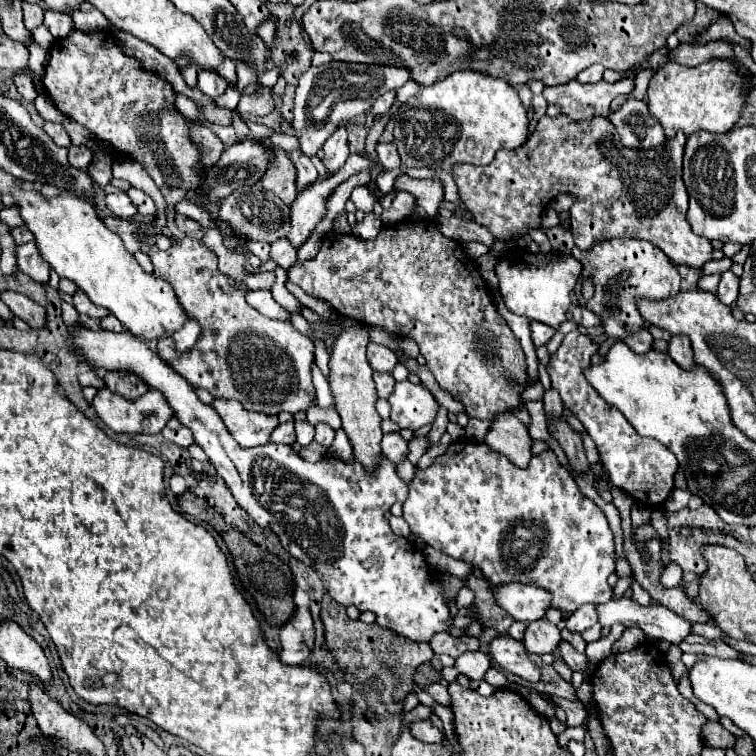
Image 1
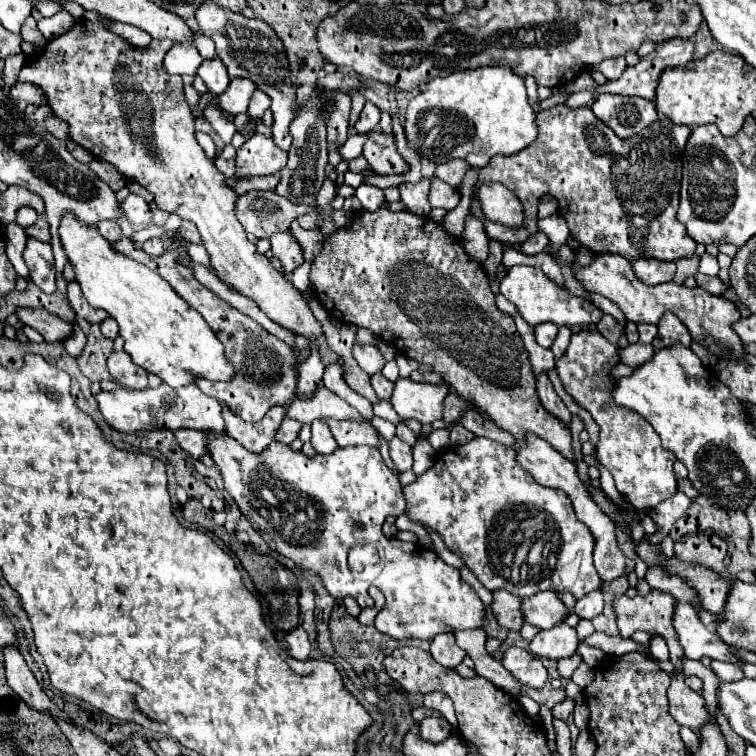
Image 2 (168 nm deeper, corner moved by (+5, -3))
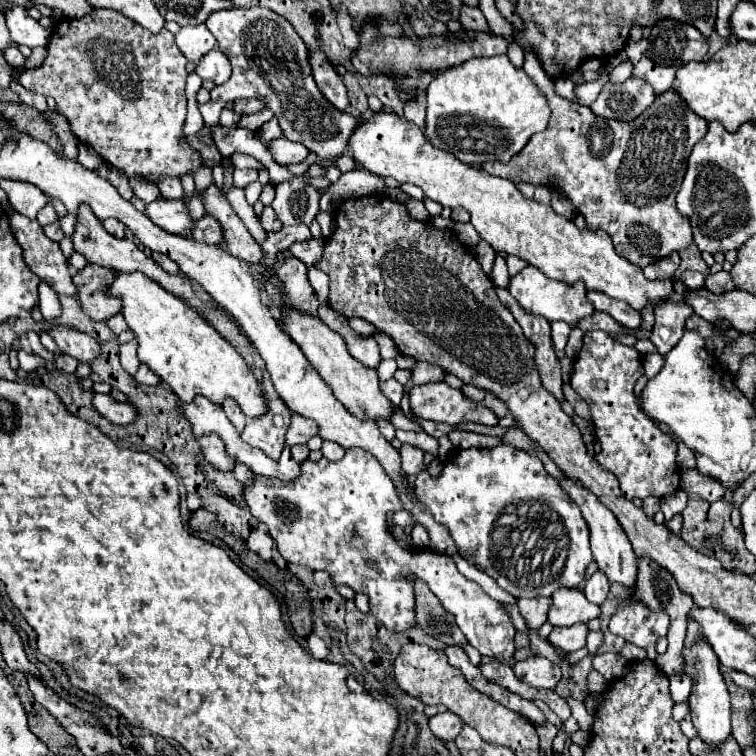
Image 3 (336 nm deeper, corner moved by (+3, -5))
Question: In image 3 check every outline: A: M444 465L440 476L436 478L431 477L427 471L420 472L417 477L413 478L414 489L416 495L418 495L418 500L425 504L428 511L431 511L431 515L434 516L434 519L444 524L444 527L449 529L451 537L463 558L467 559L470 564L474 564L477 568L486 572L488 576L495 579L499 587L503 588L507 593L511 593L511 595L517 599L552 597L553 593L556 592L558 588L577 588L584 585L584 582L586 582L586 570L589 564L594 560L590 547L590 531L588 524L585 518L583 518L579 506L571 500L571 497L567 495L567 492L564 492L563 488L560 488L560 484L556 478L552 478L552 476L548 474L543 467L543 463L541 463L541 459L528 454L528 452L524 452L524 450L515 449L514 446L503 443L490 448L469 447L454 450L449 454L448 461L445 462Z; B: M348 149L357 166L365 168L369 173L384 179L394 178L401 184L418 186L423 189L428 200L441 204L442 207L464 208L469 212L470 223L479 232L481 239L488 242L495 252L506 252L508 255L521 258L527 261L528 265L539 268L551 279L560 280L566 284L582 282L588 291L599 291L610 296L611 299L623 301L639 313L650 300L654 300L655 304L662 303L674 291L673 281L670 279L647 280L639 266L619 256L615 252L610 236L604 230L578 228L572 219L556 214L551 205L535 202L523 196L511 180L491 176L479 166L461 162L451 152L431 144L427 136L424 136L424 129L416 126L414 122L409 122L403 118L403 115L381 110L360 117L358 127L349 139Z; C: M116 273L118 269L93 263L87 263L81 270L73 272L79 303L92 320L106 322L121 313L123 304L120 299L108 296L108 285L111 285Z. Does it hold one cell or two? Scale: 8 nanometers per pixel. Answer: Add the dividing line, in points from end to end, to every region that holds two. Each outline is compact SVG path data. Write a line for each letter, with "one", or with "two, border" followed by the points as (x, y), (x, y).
A: one
B: one
C: one

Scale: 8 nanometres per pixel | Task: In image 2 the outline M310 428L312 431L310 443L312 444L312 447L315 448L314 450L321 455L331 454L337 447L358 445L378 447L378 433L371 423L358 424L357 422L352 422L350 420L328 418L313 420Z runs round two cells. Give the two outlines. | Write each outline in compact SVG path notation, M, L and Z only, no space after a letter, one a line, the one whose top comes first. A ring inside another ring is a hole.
M324 419L338 447L367 445L378 447L378 433L371 423L358 424L350 420Z
M324 419L313 420L310 428L312 431L310 443L317 453L326 455L331 454L331 452L337 449L337 441L335 441L335 438L331 435L329 425L324 422Z

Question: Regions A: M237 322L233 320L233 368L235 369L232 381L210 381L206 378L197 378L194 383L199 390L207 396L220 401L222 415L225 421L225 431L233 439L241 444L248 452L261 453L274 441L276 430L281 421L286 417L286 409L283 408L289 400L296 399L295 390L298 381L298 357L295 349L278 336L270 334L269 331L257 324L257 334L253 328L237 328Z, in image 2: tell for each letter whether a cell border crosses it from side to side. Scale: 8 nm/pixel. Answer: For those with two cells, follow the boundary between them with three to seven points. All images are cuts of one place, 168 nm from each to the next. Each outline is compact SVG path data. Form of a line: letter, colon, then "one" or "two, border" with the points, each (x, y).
A: two, border (220, 402), (223, 401), (238, 416), (251, 422), (259, 421), (273, 405), (282, 407)

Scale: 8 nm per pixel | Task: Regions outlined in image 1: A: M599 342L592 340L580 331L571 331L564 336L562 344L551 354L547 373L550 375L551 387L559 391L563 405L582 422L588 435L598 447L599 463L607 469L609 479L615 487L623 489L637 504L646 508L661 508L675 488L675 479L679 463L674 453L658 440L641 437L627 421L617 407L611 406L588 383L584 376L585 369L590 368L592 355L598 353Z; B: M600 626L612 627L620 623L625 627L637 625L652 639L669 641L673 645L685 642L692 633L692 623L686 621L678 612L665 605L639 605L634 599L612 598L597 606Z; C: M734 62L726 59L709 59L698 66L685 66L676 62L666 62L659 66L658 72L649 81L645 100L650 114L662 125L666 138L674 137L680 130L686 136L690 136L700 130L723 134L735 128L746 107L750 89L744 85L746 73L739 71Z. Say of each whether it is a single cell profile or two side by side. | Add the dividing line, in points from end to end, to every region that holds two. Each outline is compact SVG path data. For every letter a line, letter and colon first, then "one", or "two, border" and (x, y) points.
A: one
B: one
C: one

